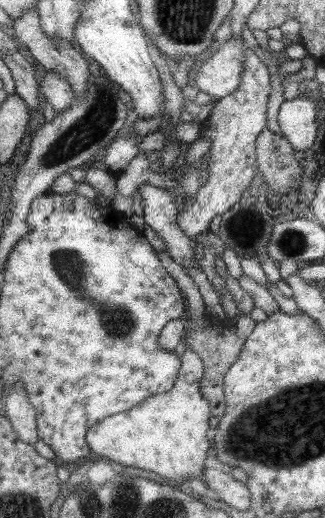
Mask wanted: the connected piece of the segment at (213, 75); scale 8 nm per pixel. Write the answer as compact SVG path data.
M228 39L203 62L191 76L198 91L219 100L237 89L241 83L241 72L245 70L245 53L241 42L244 42L243 39Z

